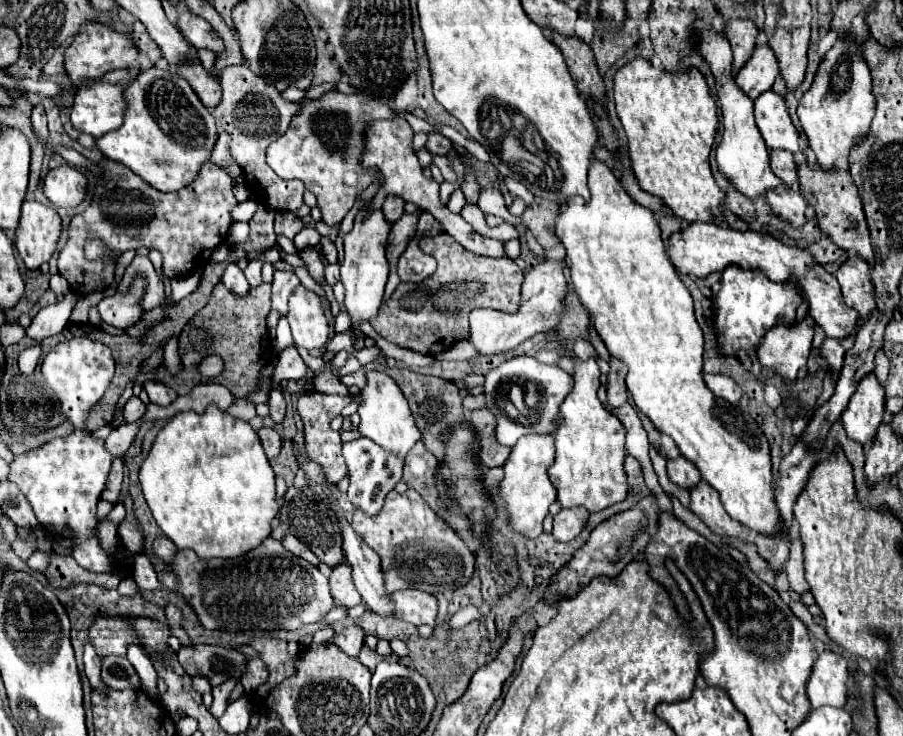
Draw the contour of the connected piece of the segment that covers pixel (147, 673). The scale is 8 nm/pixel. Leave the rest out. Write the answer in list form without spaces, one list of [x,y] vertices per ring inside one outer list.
[[[131,644],[127,646],[127,660],[135,666],[139,678],[141,678],[141,686],[143,686],[143,692],[147,692],[153,700],[161,700],[155,686],[157,686],[157,672],[149,660],[149,656],[137,646],[137,644]]]

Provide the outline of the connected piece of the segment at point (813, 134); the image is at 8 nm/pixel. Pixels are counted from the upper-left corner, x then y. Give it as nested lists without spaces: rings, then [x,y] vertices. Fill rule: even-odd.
[[[841,40],[835,42],[835,46],[825,54],[809,92],[799,100],[797,116],[821,170],[839,170],[837,160],[849,158],[855,144],[865,138],[875,116],[873,80],[857,46]]]

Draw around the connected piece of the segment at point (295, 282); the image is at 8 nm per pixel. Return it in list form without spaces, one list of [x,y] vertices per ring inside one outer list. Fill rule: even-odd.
[[[277,270],[275,278],[273,278],[273,298],[271,298],[271,306],[281,314],[287,316],[287,300],[293,294],[295,286],[299,286],[299,278],[293,272],[285,272],[285,270]]]

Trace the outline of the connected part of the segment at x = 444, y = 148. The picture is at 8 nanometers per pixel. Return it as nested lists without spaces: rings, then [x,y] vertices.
[[[429,134],[429,140],[427,140],[427,144],[425,144],[425,148],[431,152],[431,154],[447,154],[449,152],[449,146],[451,146],[451,142],[445,138],[445,136],[441,136],[441,134]]]

